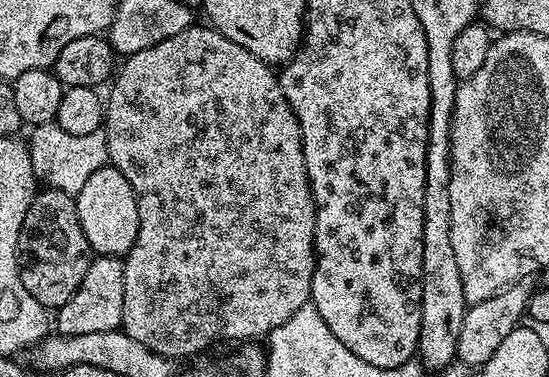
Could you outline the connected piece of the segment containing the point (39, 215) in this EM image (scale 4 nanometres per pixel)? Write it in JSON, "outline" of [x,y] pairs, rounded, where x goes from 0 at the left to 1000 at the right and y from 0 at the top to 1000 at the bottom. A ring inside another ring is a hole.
{"outline":[[[75,501],[47,562],[47,584],[40,584],[29,668],[47,775],[84,817],[120,806],[142,753],[149,753],[149,732],[157,732],[157,711],[164,711],[171,682],[142,584],[137,523],[111,504]]]}

